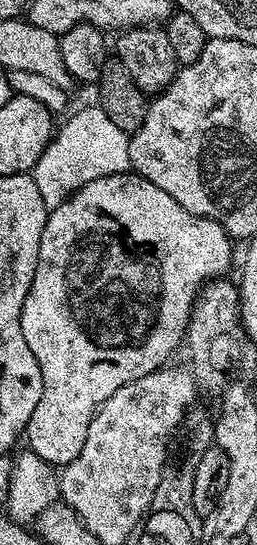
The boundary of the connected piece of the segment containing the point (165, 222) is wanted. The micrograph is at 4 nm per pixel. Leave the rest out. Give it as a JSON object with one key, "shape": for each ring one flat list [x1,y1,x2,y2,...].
{"shape":[[127,172,104,176,100,180,92,180,92,184,84,184,84,188,72,195,64,204,53,207,47,213,44,232,40,236,40,256,36,264,36,276,32,276,32,288,24,300,22,309,22,331,24,340,28,340,28,348,32,348,32,356,36,356,36,364,40,364,40,372,44,380,44,392,40,392,40,404,36,404,36,412,32,412,32,420,28,420,24,435,29,449,36,452,45,462,55,468,65,468,69,462,80,456,80,448,84,448,84,436,88,436,88,424,92,416,116,392,116,388,124,388,124,384,132,384,132,380,140,380,140,376,148,376,162,369,171,361,174,349,183,345,186,329,190,324,190,313,194,303,198,301,198,292,207,282,223,277,230,266,230,245,232,239,220,223,211,218,201,218,188,208,176,204,164,188,156,188,140,175]]}

